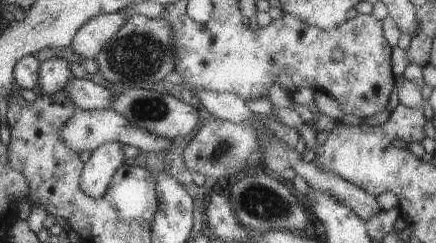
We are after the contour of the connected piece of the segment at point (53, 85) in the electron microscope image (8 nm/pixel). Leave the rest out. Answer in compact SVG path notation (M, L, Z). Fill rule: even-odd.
M52 57L42 62L38 71L36 92L42 95L63 90L68 85L68 81L73 78L71 64L66 58L61 57Z

